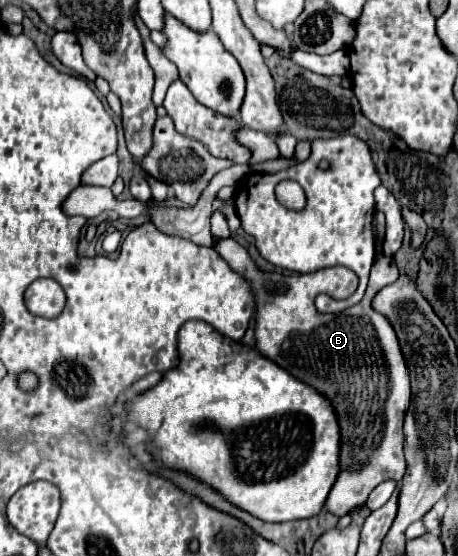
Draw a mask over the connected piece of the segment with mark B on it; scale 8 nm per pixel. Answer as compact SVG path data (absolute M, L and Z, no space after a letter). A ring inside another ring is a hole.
M233 164L231 168L223 170L207 184L197 204L187 206L187 210L167 204L153 204L153 200L117 202L115 198L111 208L121 218L137 218L141 214L147 214L161 232L175 234L195 244L205 244L217 250L237 274L243 274L247 278L257 304L257 350L289 370L301 382L311 384L335 406L341 424L341 474L327 498L325 508L342 517L353 508L363 506L377 484L389 478L397 478L399 482L405 474L401 426L411 400L409 370L391 322L371 306L375 294L399 278L399 270L391 256L377 252L363 300L351 308L345 308L341 314L319 314L315 308L315 296L321 292L329 292L329 296L333 298L351 296L357 288L357 276L353 272L343 266L327 268L315 274L291 276L265 272L253 262L249 252L237 240L213 238L209 228L213 200L223 186L237 184L245 174L249 174L249 164Z

